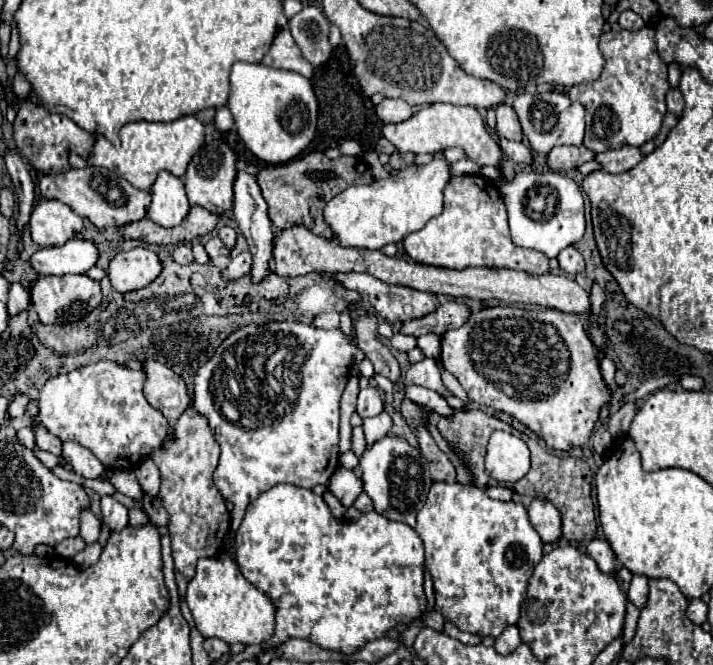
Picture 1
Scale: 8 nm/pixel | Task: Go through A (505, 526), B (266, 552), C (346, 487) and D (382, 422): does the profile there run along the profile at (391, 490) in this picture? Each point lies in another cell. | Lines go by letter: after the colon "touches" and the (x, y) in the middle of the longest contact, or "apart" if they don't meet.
A: touches (422, 505)
B: touches (393, 521)
C: touches (361, 480)
D: touches (379, 440)

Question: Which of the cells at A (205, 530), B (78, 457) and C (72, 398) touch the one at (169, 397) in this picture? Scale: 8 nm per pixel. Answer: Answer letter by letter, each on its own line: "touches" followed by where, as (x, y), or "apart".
A: touches (181, 414)
B: apart
C: touches (149, 402)

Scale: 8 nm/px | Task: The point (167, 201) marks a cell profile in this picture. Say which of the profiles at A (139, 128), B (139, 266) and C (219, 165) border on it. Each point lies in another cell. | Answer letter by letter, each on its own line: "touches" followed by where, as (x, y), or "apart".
A: touches (167, 171)
B: apart
C: touches (185, 191)

